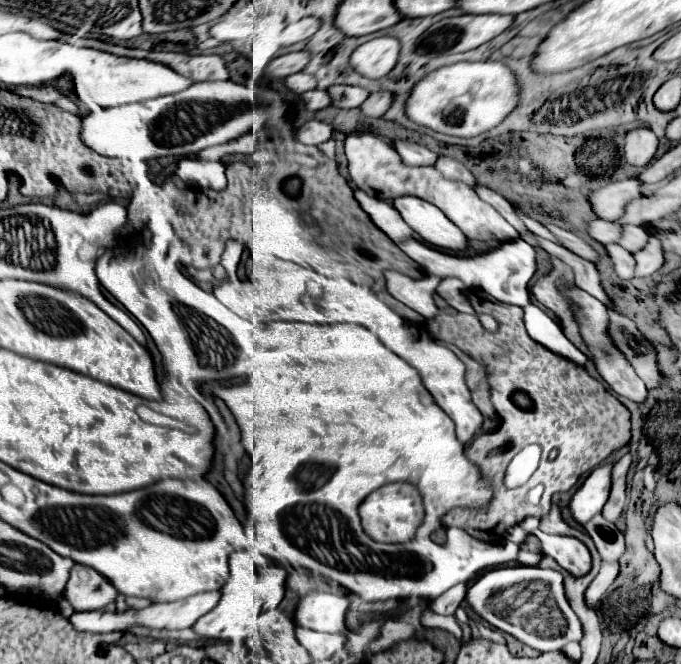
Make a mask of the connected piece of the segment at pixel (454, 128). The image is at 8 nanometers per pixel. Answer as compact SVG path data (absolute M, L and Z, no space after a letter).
M457 62L431 72L413 88L407 116L435 132L473 138L499 126L519 106L519 82L513 70L501 62Z

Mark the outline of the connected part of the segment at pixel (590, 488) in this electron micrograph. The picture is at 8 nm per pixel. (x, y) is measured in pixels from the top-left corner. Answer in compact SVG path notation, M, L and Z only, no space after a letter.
M605 460L599 464L575 492L571 500L571 514L579 524L585 524L589 518L599 514L611 492L611 470L613 462Z

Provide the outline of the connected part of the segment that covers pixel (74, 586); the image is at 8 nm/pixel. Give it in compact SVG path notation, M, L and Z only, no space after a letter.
M75 564L71 568L69 582L63 592L65 600L77 612L99 610L99 608L107 606L109 602L115 602L117 594L119 594L117 588L113 588L113 584L107 578L103 578L93 568L81 566L81 564Z

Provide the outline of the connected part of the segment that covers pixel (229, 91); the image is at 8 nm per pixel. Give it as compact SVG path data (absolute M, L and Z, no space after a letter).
M231 80L197 82L183 92L159 96L149 102L93 110L83 118L81 140L95 152L111 158L151 160L161 156L191 156L249 132L255 126L257 108L257 96L249 86Z

